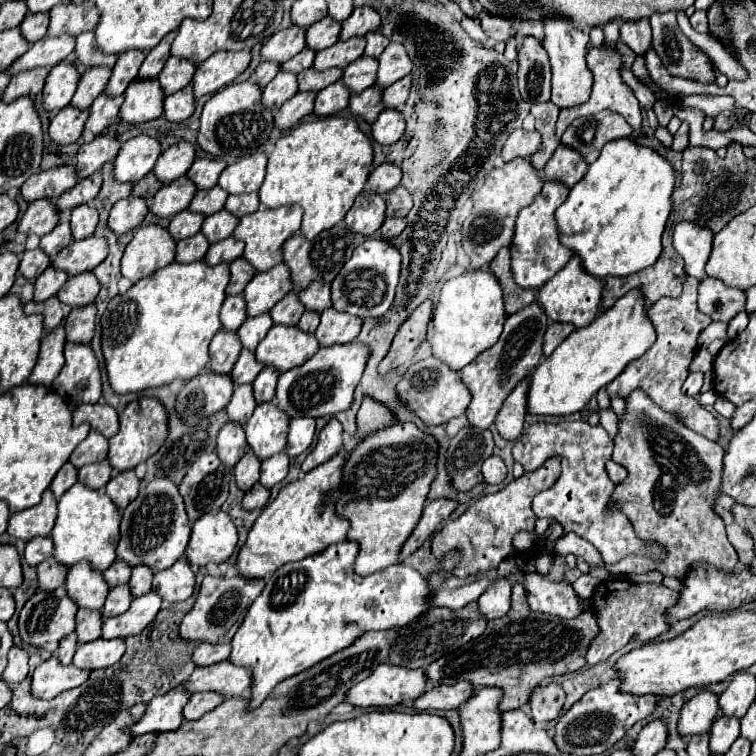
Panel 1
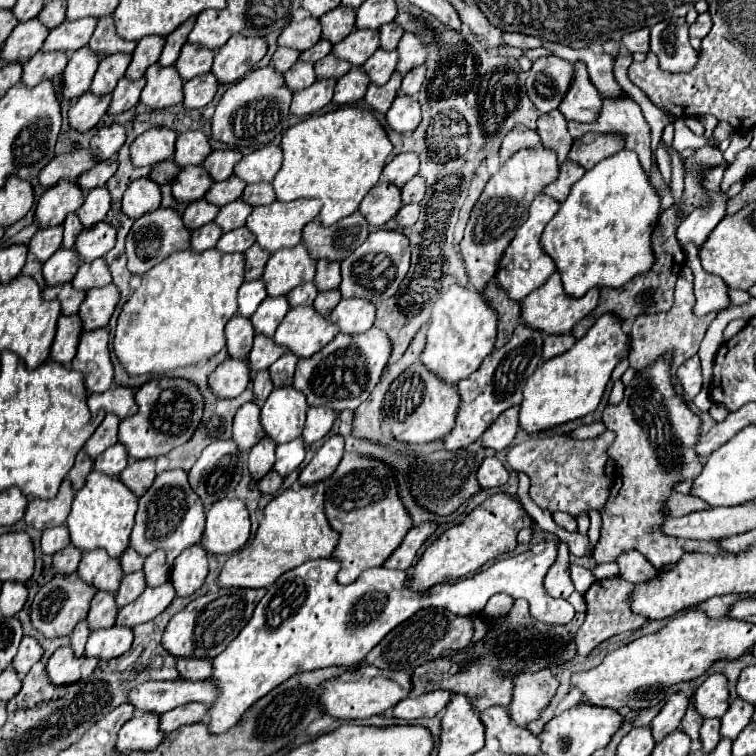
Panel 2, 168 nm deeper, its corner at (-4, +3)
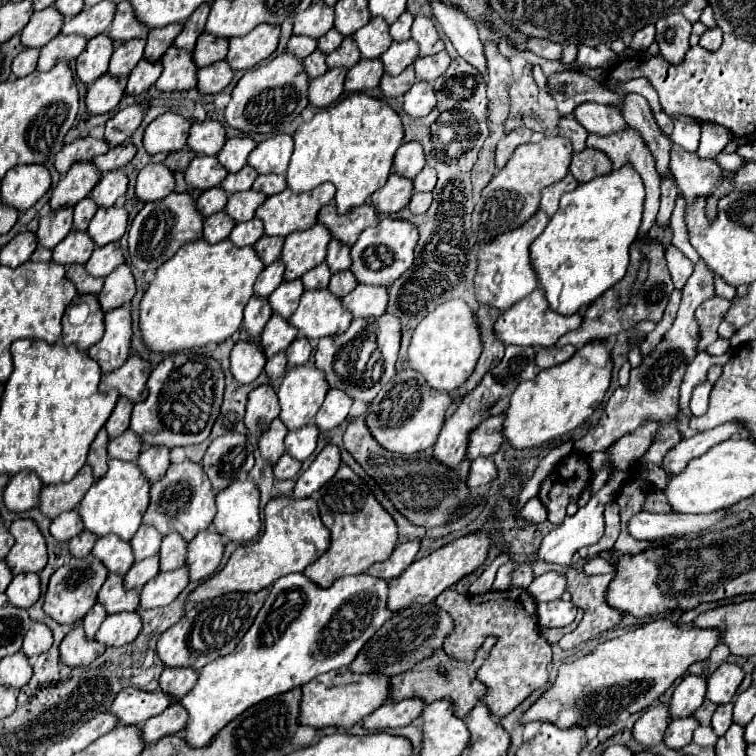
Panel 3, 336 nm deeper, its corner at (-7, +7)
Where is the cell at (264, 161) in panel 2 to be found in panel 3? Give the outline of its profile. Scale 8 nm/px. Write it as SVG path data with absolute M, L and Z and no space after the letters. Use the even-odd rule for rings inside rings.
M277 134L261 142L251 154L247 164L259 174L285 174L293 152L293 138L289 134Z

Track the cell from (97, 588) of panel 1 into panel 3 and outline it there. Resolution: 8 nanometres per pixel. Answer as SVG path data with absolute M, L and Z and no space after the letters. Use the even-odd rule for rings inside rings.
M117 536L97 538L91 554L99 558L111 574L119 574L119 576L123 576L133 564L131 544L119 540Z

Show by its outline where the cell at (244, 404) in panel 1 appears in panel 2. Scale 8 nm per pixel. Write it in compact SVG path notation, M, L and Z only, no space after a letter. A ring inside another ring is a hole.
M260 370L254 374L252 378L252 384L254 384L254 402L264 402L270 392L274 390L274 384L270 382L270 372L268 370Z

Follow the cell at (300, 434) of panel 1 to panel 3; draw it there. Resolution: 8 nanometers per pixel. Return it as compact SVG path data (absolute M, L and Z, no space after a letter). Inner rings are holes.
M329 390L327 396L325 396L323 406L319 408L319 412L317 412L317 416L315 416L315 426L317 426L321 432L327 432L327 430L339 426L339 424L347 418L351 402L353 402L353 400L351 400L345 392Z

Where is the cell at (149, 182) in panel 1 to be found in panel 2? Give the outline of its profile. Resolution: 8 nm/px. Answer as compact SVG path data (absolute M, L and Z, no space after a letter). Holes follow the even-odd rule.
M168 158L168 160L164 160L164 162L160 162L160 164L156 164L156 166L152 168L150 178L152 178L154 182L158 182L160 186L162 186L162 184L170 184L170 182L174 180L174 176L178 176L180 170L182 170L182 168L180 168L172 158Z

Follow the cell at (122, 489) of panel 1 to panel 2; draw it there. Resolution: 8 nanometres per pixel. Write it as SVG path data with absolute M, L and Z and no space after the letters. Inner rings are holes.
M136 460L130 462L122 474L120 474L122 482L140 498L154 482L156 478L156 470L154 470L154 460Z

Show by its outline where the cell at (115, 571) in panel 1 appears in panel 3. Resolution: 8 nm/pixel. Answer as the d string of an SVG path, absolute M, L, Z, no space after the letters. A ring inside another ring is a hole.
M141 526L137 534L131 540L131 548L135 554L135 560L145 560L149 556L155 556L159 552L163 536L153 526Z

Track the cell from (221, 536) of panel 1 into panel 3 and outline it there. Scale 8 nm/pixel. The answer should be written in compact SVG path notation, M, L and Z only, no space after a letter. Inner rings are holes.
M253 480L233 482L217 494L213 528L225 542L249 542L259 534L259 490Z

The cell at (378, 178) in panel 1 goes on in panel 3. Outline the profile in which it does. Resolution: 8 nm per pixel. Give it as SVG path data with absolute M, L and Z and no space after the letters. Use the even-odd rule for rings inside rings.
M405 142L399 146L395 152L393 160L393 172L405 176L405 178L415 178L425 166L425 154L421 144L417 142Z

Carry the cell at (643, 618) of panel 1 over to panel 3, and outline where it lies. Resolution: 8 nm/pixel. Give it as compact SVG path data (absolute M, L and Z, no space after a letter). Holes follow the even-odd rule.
M535 562L535 564L533 564L533 572L535 572L535 576L541 576L543 572L549 572L549 570L557 570L557 572L563 572L563 574L567 576L567 592L573 596L573 604L585 610L585 616L583 616L583 620L579 622L579 626L577 626L571 634L565 634L565 636L559 640L559 646L561 646L563 650L571 650L571 648L579 646L581 642L587 642L587 640L591 640L591 638L595 638L595 636L599 636L601 632L605 632L605 630L613 628L615 624L619 624L619 622L623 620L625 612L615 610L615 608L613 608L613 606L609 606L609 604L607 604L607 600L605 600L605 590L607 590L609 582L613 580L613 574L587 576L587 574L583 574L581 570L573 570L573 568L561 568L561 566L545 564L545 562Z

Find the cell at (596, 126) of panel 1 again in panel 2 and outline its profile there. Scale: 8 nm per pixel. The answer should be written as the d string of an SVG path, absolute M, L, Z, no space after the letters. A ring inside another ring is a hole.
M586 134L584 138L574 142L568 158L580 164L584 170L592 170L598 162L614 156L620 150L622 150L622 140L618 140L618 136L614 138L614 136Z

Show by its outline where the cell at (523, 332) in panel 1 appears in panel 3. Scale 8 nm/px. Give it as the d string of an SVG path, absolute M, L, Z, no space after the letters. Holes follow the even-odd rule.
M507 346L503 360L495 368L485 372L481 382L461 398L461 404L457 406L457 410L445 420L445 426L439 434L433 456L451 468L457 468L461 464L461 460L467 456L469 432L473 428L477 428L477 424L481 424L481 420L487 420L493 414L505 412L505 408L509 408L509 396L515 392L515 388L525 380L533 380L537 376L537 372L539 372L539 368L535 364L535 348Z

